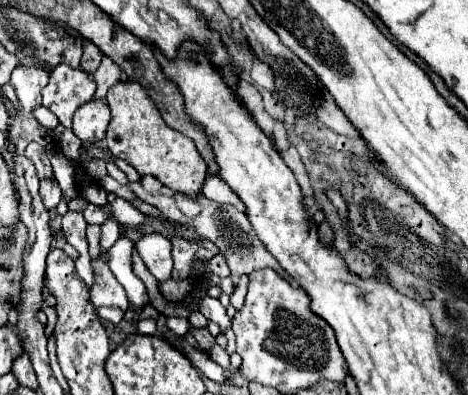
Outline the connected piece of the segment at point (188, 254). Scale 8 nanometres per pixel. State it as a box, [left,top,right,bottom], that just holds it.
[173,238,219,280]

